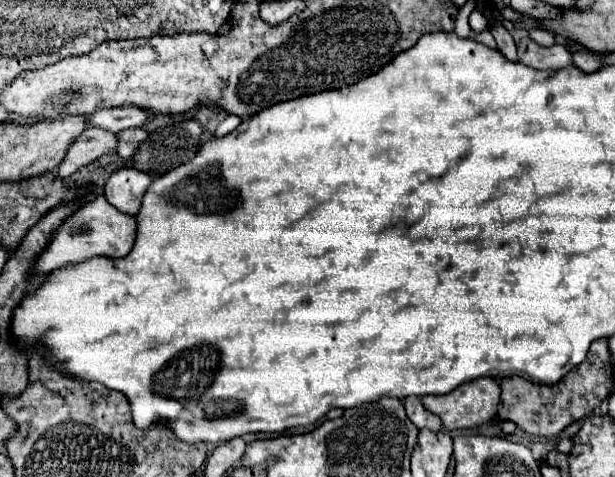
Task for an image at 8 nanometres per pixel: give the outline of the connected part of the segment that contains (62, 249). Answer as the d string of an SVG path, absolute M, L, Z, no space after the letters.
M103 196L95 200L87 200L69 218L65 218L63 224L53 232L47 248L37 256L31 272L35 276L45 276L53 268L59 268L61 264L81 262L93 256L107 256L107 258L127 256L129 250L133 248L135 228L137 228L135 218L113 208Z

